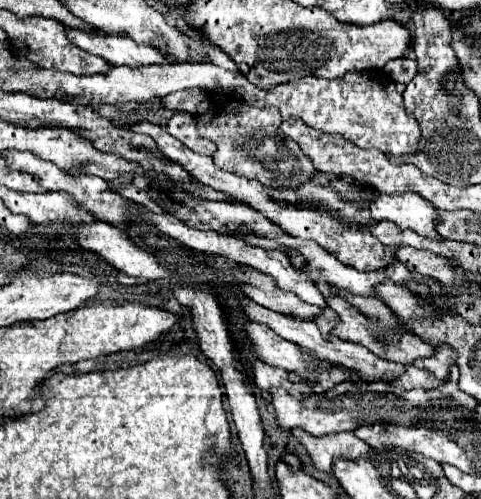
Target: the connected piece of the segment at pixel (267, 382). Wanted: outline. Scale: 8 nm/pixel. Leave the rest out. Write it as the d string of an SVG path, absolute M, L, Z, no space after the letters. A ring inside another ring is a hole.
M255 361L253 363L253 373L255 373L255 385L261 391L271 391L275 387L281 387L281 389L287 389L287 391L299 391L303 395L303 399L313 395L313 389L307 383L289 381L289 373L285 369L269 367L263 361Z

